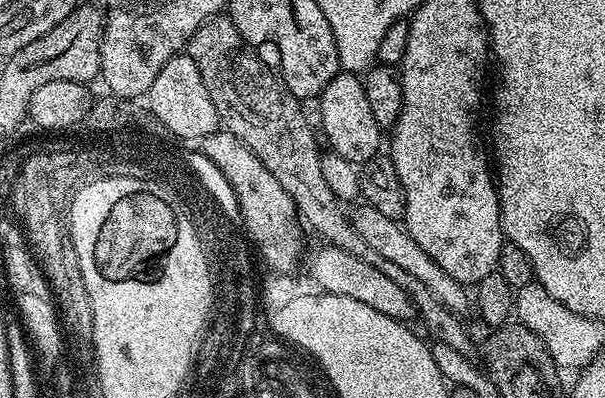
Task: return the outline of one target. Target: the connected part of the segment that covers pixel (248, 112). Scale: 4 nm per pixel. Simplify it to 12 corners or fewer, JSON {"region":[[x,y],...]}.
{"region":[[228,17],[187,53],[224,130],[330,246],[405,289],[434,342],[467,359],[463,319],[357,233],[314,124]]}

